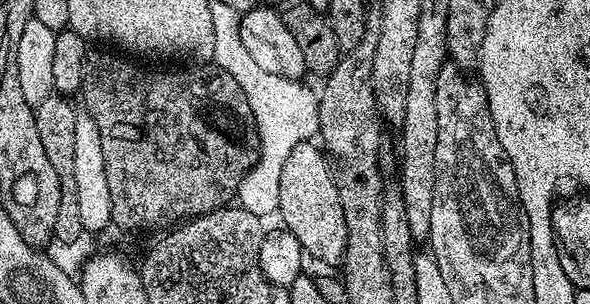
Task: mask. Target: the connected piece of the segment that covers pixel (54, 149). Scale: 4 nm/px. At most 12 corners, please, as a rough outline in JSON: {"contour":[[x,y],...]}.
{"contour":[[67,96],[37,104],[40,141],[60,181],[54,239],[84,234],[76,177],[76,117]]}

